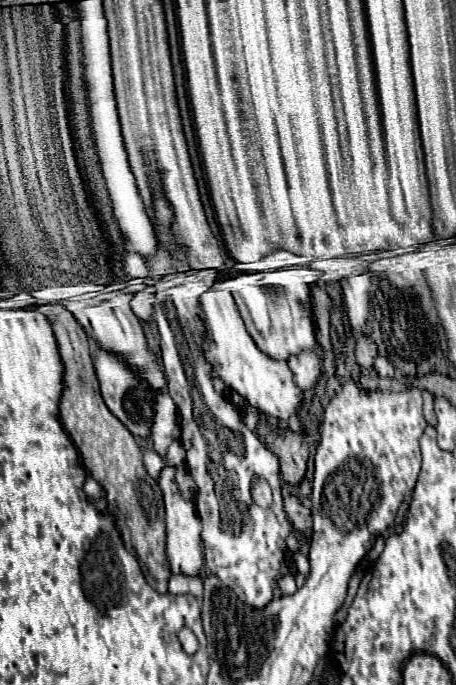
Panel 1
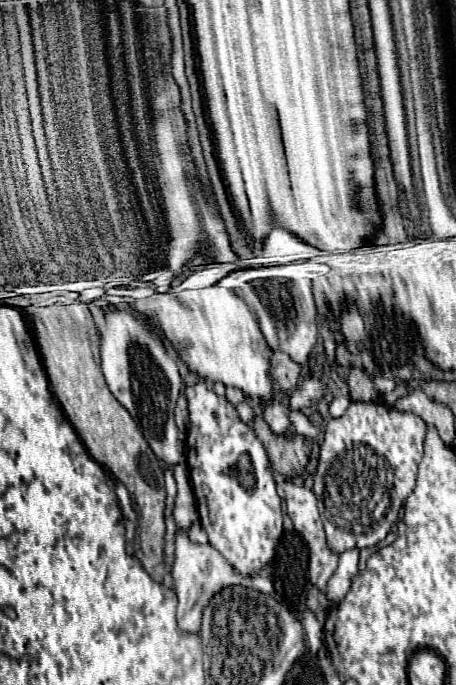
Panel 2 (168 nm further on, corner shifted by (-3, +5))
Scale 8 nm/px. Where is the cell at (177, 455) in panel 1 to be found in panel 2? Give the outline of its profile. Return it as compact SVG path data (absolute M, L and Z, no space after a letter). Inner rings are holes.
M186 463L175 467L175 481L177 481L177 499L175 499L173 517L175 517L175 525L179 527L179 531L185 531L191 527L193 519L199 517Z

